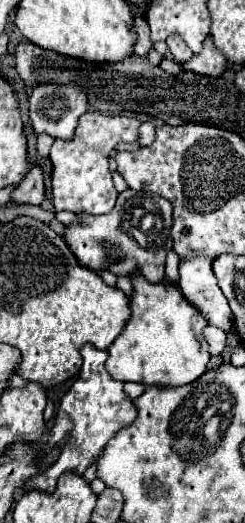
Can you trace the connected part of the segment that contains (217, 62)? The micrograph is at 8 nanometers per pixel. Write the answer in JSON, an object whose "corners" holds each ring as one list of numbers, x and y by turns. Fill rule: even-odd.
{"corners":[[207,38,205,44,203,44,203,50,201,54,193,56,189,62,183,64,185,70,191,70,195,74,201,74,201,76,213,76,213,78,219,78,223,76,225,68,227,68,227,60,225,56,221,56,221,52,215,48,213,40]]}

